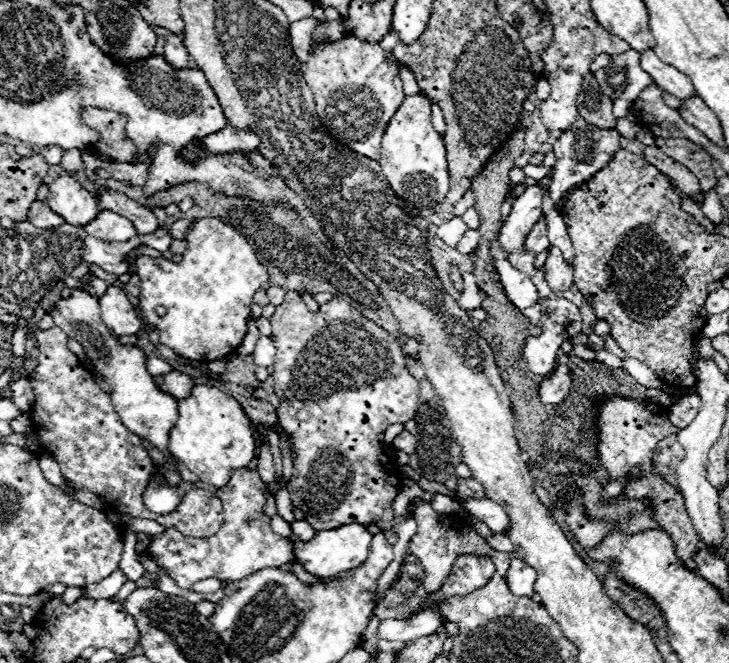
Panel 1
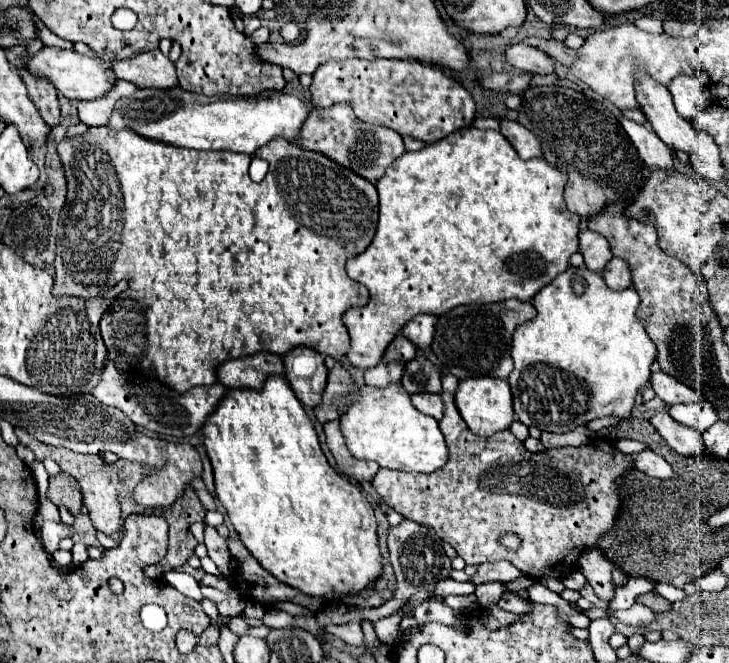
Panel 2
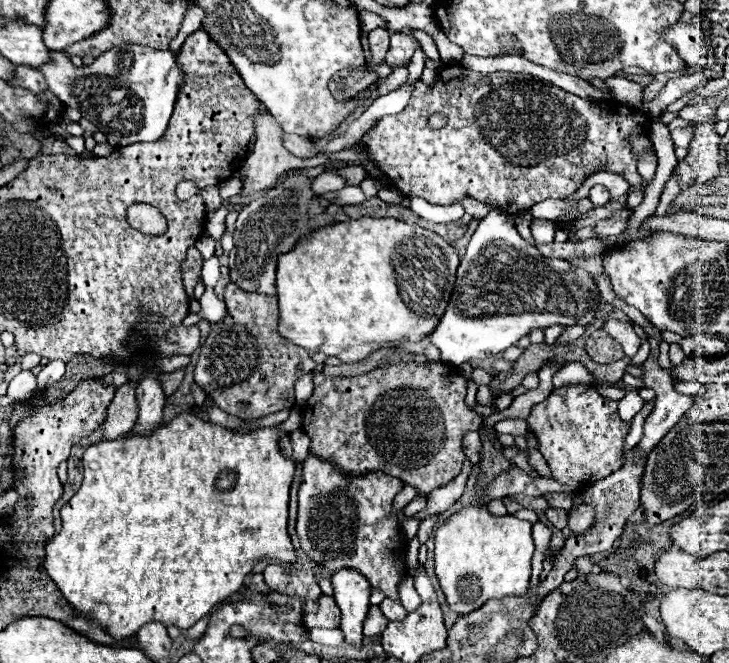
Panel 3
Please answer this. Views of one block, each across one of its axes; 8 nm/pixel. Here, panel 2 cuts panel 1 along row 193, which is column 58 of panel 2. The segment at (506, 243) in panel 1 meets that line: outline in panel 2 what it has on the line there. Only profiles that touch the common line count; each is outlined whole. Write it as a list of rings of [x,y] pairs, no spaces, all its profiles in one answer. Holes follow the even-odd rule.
[[[44,522],[42,526],[42,532],[40,532],[40,538],[42,538],[42,546],[48,554],[56,552],[58,550],[58,542],[62,538],[68,538],[74,534],[74,528],[68,526],[68,524],[62,524],[62,522]]]

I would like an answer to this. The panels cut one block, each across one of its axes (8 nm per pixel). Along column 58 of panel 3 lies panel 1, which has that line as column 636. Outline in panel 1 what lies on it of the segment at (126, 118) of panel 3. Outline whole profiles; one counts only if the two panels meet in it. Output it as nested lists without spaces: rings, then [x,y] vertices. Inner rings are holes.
[[[628,50],[624,54],[616,54],[614,60],[594,72],[600,90],[608,94],[608,98],[634,102],[644,88],[652,84],[652,78],[640,66],[640,54],[636,50]]]

